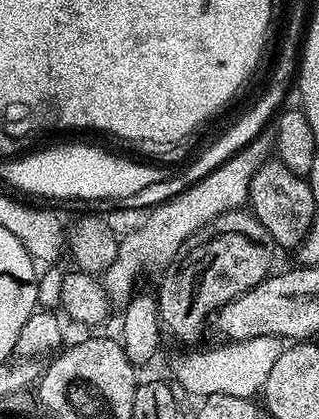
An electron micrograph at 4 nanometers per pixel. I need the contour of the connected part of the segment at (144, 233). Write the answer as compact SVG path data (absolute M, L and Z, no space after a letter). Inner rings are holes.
M266 138L251 140L216 170L209 172L203 180L197 180L178 196L149 209L143 215L146 217L143 218L142 225L135 232L128 233L122 241L117 241L116 251L104 272L107 294L114 300L129 301L135 291L134 279L137 278L138 272L144 271L145 268L154 268L157 264L169 265L175 259L173 256L181 250L182 243L192 239L205 224L220 219L225 212L234 212L242 207L245 209L250 199L250 183L258 169L266 163L266 151L269 148L271 151L272 144L271 141L269 144Z

